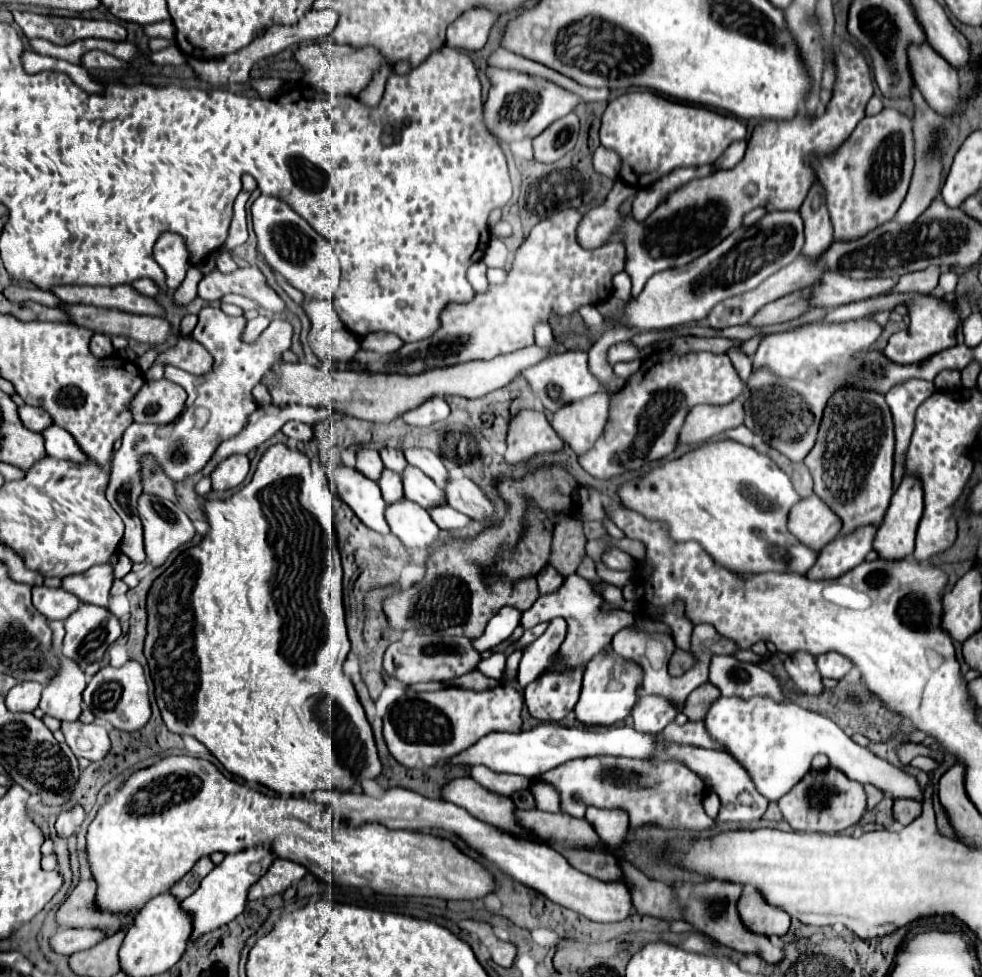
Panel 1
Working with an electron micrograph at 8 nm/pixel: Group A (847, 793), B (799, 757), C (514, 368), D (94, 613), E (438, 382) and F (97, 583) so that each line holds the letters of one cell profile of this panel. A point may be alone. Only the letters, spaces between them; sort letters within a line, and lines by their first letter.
A
B
C E
D
F

